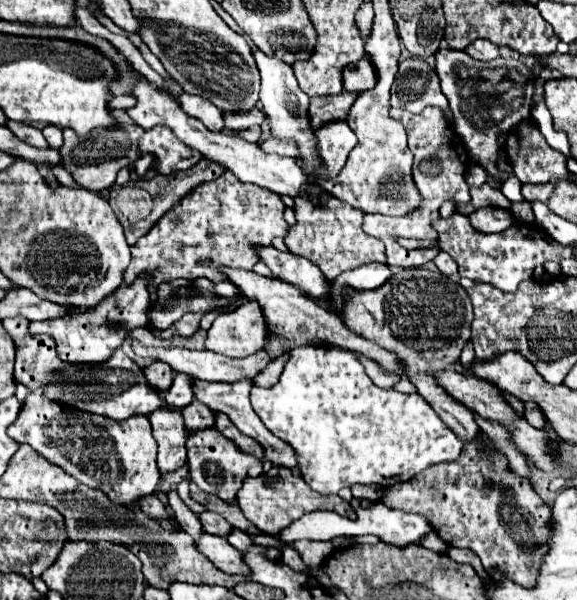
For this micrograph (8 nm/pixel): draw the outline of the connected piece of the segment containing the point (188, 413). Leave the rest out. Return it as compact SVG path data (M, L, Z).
M191 403L191 405L183 407L181 415L183 415L183 421L185 421L187 433L213 427L213 419L215 419L215 413L211 409L207 409L203 403Z

